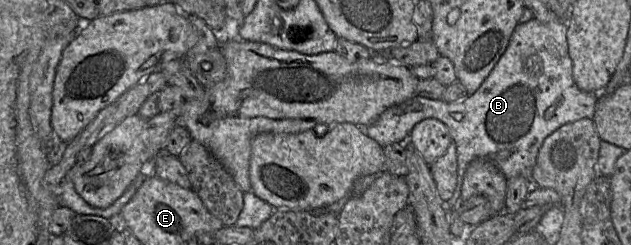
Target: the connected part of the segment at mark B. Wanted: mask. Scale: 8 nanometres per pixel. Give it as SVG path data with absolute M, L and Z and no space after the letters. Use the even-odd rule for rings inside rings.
M533 18L528 22L519 23L511 35L511 38L509 40L505 52L502 54L499 61L493 68L493 70L490 72L490 74L483 81L483 83L475 93L473 93L472 95L468 95L465 99L461 101L452 102L452 103L445 102L442 99L440 100L427 99L415 95L414 97L412 97L411 99L403 103L388 108L379 116L379 118L373 124L363 129L371 139L375 140L378 144L380 144L384 148L393 143L405 143L409 139L410 133L413 130L414 126L424 119L433 118L443 122L448 127L450 135L452 137L452 141L456 146L457 162L458 162L457 185L452 198L446 203L446 207L449 211L455 210L456 202L461 199L465 172L469 164L475 159L486 159L491 161L503 173L506 179L523 176L525 178L532 180L532 172L537 161L539 149L542 146L544 140L561 126L584 118L593 119L595 114L595 107L596 107L596 102L599 94L582 91L575 84L575 81L573 79L573 62L569 55L569 50L568 50L567 29L568 29L567 23L559 19L555 19L548 23L542 23L537 19ZM551 106L556 107L555 113L550 119L546 119L544 117L545 111L547 110L547 108Z

